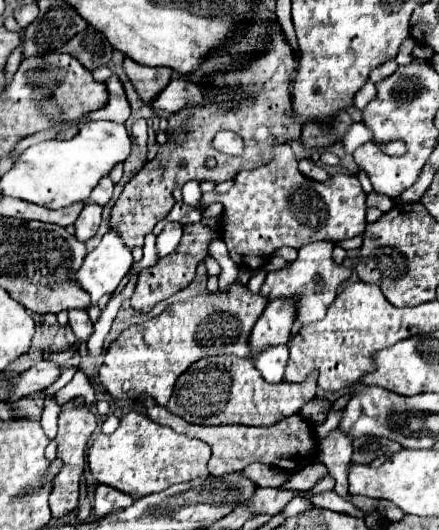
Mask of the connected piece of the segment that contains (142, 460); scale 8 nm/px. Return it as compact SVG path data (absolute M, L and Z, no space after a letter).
M131 411L121 417L121 423L113 435L99 433L89 449L89 471L95 481L119 489L133 499L165 491L175 483L187 483L197 477L207 477L207 461L211 449L201 439L177 435L165 425L157 425L147 415Z

